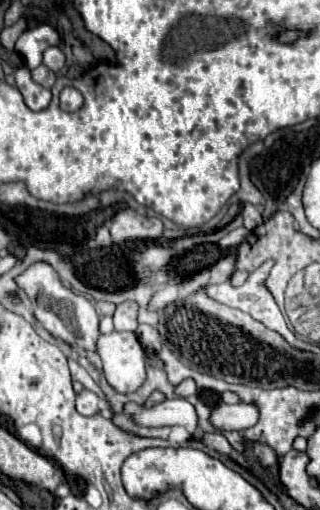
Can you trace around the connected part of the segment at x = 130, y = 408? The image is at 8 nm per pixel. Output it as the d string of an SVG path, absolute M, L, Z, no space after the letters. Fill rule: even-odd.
M183 398L165 400L151 408L145 408L137 402L127 402L123 406L123 414L131 416L133 422L139 426L183 426L191 434L197 428L195 408Z

